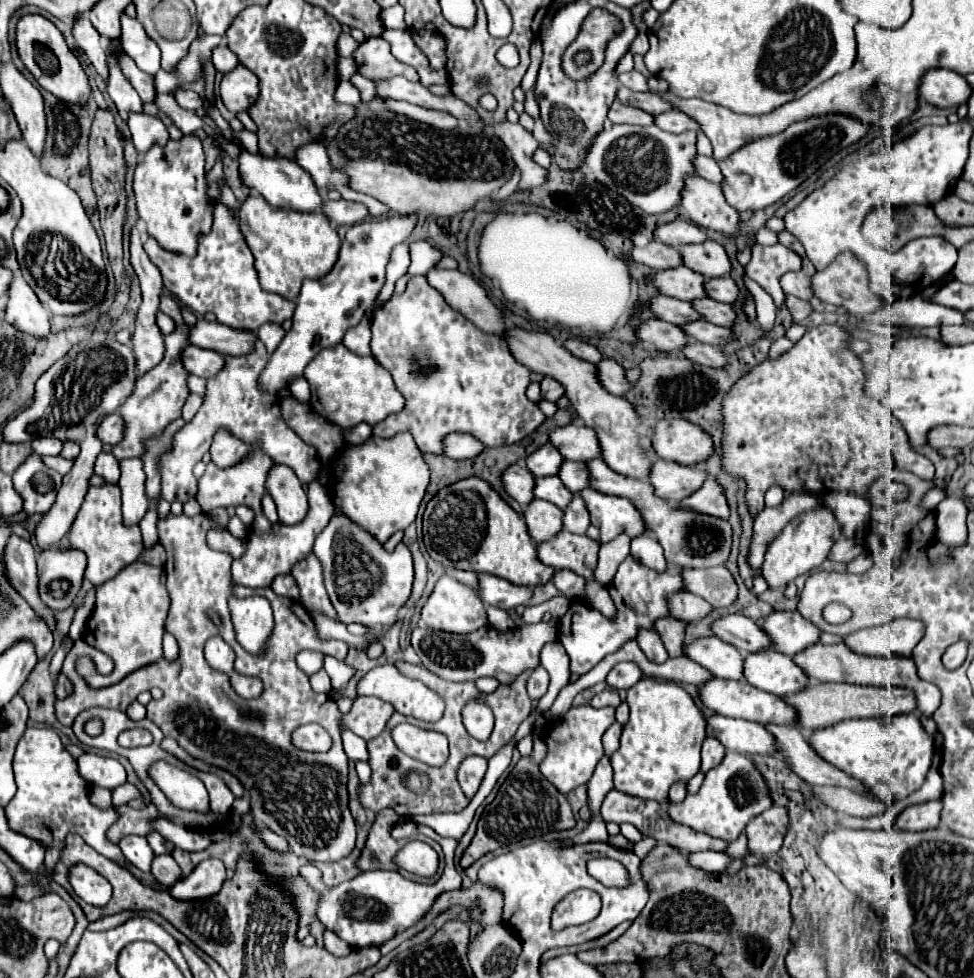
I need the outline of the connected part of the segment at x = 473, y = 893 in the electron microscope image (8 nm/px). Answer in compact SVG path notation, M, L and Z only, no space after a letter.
M474 881L468 889L442 893L438 897L438 901L434 903L434 907L426 913L426 917L416 927L406 929L398 937L394 937L390 941L390 947L398 947L402 941L418 935L424 927L428 927L432 923L432 919L436 919L442 911L446 911L452 905L464 905L470 913L470 919L474 919L482 927L486 927L490 923L502 923L502 907L504 907L502 891L498 891L496 887L484 885L480 881Z

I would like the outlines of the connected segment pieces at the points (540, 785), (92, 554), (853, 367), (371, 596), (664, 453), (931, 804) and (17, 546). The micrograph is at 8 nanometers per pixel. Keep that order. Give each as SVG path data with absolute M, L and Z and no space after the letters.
M536 733L532 755L522 757L516 763L516 767L512 769L512 773L500 787L496 799L482 813L482 817L478 821L478 831L476 831L470 847L464 851L462 859L460 859L460 865L464 869L470 867L474 861L478 861L482 855L520 841L520 837L522 839L540 837L550 831L564 831L564 829L572 829L576 825L576 817L570 809L568 799L562 793L558 793L556 787L538 769L538 765L542 763L544 757L546 757L546 743Z
M100 485L90 487L82 509L78 511L76 521L70 529L70 547L76 547L86 553L88 567L86 579L92 581L96 587L104 581L112 579L122 571L126 565L140 559L142 547L142 533L138 525L124 525L120 513L120 487L118 485Z
M818 325L812 327L804 333L804 337L786 353L782 353L776 359L766 359L764 363L756 365L748 375L744 375L734 387L732 391L726 395L724 399L724 467L728 473L744 477L748 483L748 491L746 491L746 499L748 499L748 507L752 511L752 515L758 515L758 511L764 507L764 493L770 485L778 483L782 489L786 491L800 491L800 493L824 493L824 491L854 491L858 495L868 497L868 487L872 481L876 481L878 477L884 477L888 473L886 467L886 457L888 453L894 457L896 467L898 469L906 469L916 473L922 479L932 479L934 477L934 465L930 459L926 459L924 455L916 453L910 443L908 443L908 435L902 427L902 423L886 409L882 407L882 403L868 399L866 391L864 391L864 371L862 371L862 361L858 355L854 355L854 351L850 349L850 339L852 333L840 325Z
M336 509L334 517L326 525L326 529L316 537L314 555L322 561L324 587L344 625L362 623L366 627L378 627L378 625L390 627L398 619L398 609L408 601L410 591L412 591L412 581L414 581L412 553L404 543L398 543L396 549L390 553L380 545L378 539L374 539L368 531L362 531L362 527L358 527L356 523L350 523L350 519L346 519L346 515L342 515Z
M686 419L660 421L652 429L652 447L658 457L680 465L702 463L714 453L712 437L702 427L686 423Z
M926 801L920 805L910 805L908 815L914 815L914 823L908 823L908 831L926 831L928 827L938 827L940 825L940 811L942 811L942 801Z
M16 535L10 537L4 553L4 563L8 571L10 583L16 587L16 591L30 603L34 611L46 621L50 631L56 629L56 617L54 611L50 611L40 595L38 595L38 569L36 569L36 551L30 541L24 541Z

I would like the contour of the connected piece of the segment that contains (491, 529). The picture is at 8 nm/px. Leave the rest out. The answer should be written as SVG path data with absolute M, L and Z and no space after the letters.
M466 477L458 483L452 483L444 489L440 489L424 511L424 545L430 557L444 567L454 567L462 571L474 571L474 573L490 573L496 577L502 577L516 585L526 587L538 587L552 579L554 569L550 565L544 565L536 555L536 543L530 541L526 523L522 515L518 515L484 479L478 477Z

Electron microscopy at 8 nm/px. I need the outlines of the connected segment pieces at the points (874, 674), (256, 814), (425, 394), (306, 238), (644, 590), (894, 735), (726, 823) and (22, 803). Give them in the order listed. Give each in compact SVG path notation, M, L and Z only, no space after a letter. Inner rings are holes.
M816 643L814 647L800 651L794 655L794 663L804 669L804 673L814 679L814 681L844 681L844 683L854 683L854 685L894 685L894 687L908 687L916 693L920 707L928 709L922 711L926 715L932 715L934 709L940 705L940 691L936 691L936 685L922 681L916 673L916 665L912 657L900 657L900 655L886 655L886 657L868 657L868 655L858 655L844 643L840 645L822 645Z
M168 515L166 521L158 523L160 543L164 545L166 555L168 555L164 571L168 577L168 591L170 591L170 599L172 599L170 613L166 619L166 631L172 633L180 645L180 659L178 659L180 661L180 675L178 675L176 687L166 687L162 699L148 703L146 717L162 729L164 737L176 739L178 745L186 753L190 753L194 759L200 759L208 765L214 765L214 767L220 767L220 769L232 773L242 783L242 787L246 791L244 795L250 799L250 813L252 813L254 821L266 825L276 835L286 837L286 841L290 843L290 847L296 855L308 857L312 861L338 861L354 849L354 841L356 841L354 817L348 807L348 789L346 789L346 785L348 785L348 757L342 749L342 737L340 737L342 729L350 729L352 733L356 733L358 737L367 741L374 739L384 731L386 721L394 713L394 707L378 697L356 697L352 711L348 715L344 715L344 713L340 713L334 699L330 699L324 693L314 693L310 687L308 675L302 673L294 661L296 653L300 653L302 649L312 649L312 651L320 651L320 653L343 661L350 647L344 641L336 641L336 639L322 641L318 637L316 625L310 619L310 615L306 613L306 609L304 609L304 619L302 619L298 615L300 607L298 607L298 603L294 607L292 599L280 597L272 589L248 589L242 585L234 585L232 575L230 575L232 555L222 553L222 551L214 551L206 545L206 533L212 527L216 527L216 523L208 515L198 515L198 517ZM250 595L266 597L274 609L276 627L272 633L272 649L264 657L254 657L254 655L246 653L246 649L240 647L240 643L236 641L236 635L234 635L230 611L226 609L226 603L230 597L250 597ZM210 607L214 607L220 613L220 617L224 621L220 627L214 625L206 617L206 609L210 609ZM210 635L220 635L236 651L236 665L234 665L236 673L248 675L248 677L258 677L262 681L264 689L256 699L242 699L232 689L230 677L214 671L206 663L204 643ZM304 723L318 723L330 733L330 737L332 737L330 751L310 753L310 751L296 749L292 745L294 729Z
M424 275L408 279L408 287L402 295L392 295L372 317L372 353L384 369L390 371L396 387L406 397L406 407L374 425L374 435L390 439L400 431L412 433L422 453L444 453L444 439L450 433L474 433L486 447L510 445L530 435L546 417L526 397L526 385L530 383L530 369L522 367L506 349L506 341L496 335L478 331L466 317L452 311L450 305L426 283Z
M248 195L238 211L240 231L254 255L260 287L278 293L284 299L296 299L302 279L320 279L336 263L340 237L322 213L298 213L292 209L274 209L262 195Z
M632 557L622 561L618 567L614 579L608 586L609 594L616 605L616 615L614 619L604 617L600 611L592 609L590 605L582 601L570 603L570 635L560 629L560 641L564 643L566 653L570 655L570 669L576 675L588 673L596 663L600 663L606 655L618 651L626 641L636 639L640 629L654 631L656 619L670 617L668 609L668 597L674 595L676 591L686 591L686 585L682 583L682 569L680 567L666 567L664 573L656 573L648 567L638 565Z
M914 713L888 719L840 721L812 731L810 745L822 759L846 771L850 777L860 779L874 793L874 797L888 803L898 801L898 797L906 799L922 787L934 755L934 739L924 731Z
M728 751L722 763L706 773L700 791L696 795L688 795L682 803L668 803L668 813L676 823L732 843L752 817L770 807L772 799L766 787L766 779L762 779L762 773L754 767L754 761L742 753Z
M54 729L24 731L14 753L14 775L18 791L6 805L8 827L44 845L44 867L48 873L54 871L64 849L64 839L70 831L78 833L90 847L98 849L100 855L108 857L124 869L128 867L120 847L110 843L106 837L106 831L118 821L118 811L114 807L100 809L90 803L90 785L78 773L76 759L64 749Z

